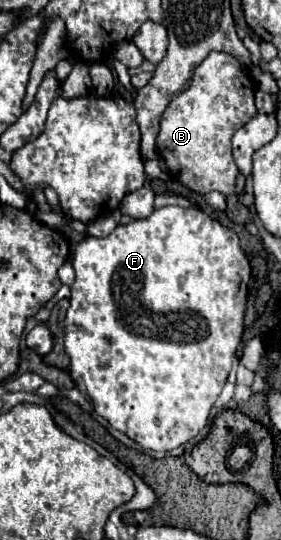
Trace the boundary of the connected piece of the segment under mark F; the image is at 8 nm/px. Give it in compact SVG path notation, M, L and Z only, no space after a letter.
M164 206L154 210L148 218L132 220L126 226L116 226L116 230L106 238L84 238L74 246L72 266L76 272L76 280L72 284L70 308L64 320L64 346L70 356L70 376L74 384L86 394L94 406L94 410L110 422L112 428L120 430L136 444L148 450L174 450L180 444L194 438L208 422L208 414L216 398L220 396L228 372L232 368L232 360L236 356L238 344L244 332L244 312L246 312L246 286L250 280L250 262L240 248L236 232L222 226L218 220L210 218L198 208L180 208L180 206Z

